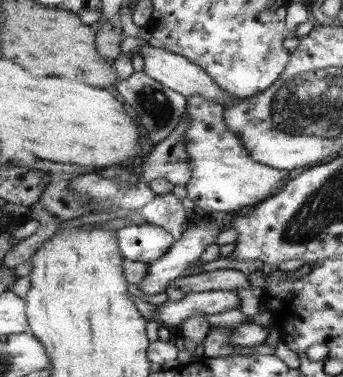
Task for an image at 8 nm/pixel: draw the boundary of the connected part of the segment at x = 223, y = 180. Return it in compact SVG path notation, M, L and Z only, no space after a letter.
M203 96L187 98L186 113L189 113L189 124L183 132L183 143L191 178L186 189L194 205L205 212L224 211L231 215L240 212L242 207L257 205L275 195L294 173L255 161L241 143L240 137L237 137L237 133L229 131L223 112L224 107L221 104Z

